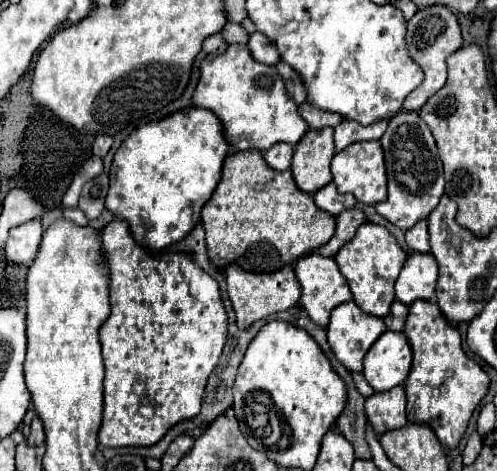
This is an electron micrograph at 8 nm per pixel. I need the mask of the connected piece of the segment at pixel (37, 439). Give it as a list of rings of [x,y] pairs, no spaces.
[[[35,416],[33,422],[31,422],[31,434],[29,434],[29,438],[27,438],[27,444],[31,444],[31,446],[41,446],[43,442],[45,442],[43,424],[41,424],[41,420]]]

